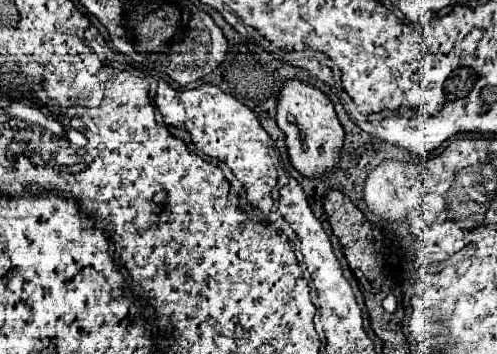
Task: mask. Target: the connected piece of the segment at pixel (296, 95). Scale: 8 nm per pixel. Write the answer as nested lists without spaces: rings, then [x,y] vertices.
[[[287,82],[279,96],[277,124],[285,132],[285,146],[293,168],[305,178],[321,178],[339,162],[343,146],[343,126],[337,120],[331,100],[317,88],[303,82]]]

